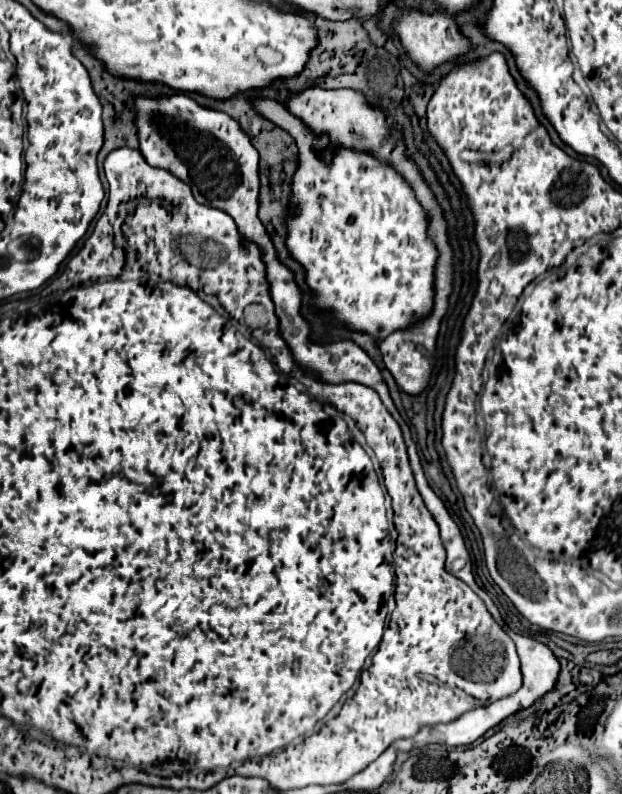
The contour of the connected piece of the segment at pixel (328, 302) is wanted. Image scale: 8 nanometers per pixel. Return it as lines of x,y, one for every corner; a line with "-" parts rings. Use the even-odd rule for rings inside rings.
264,96
250,100
254,110
274,120
276,126
292,134
300,150
300,166
294,174
292,184
292,216
288,218
288,240
286,246
290,254
306,268
306,282
314,290
314,304
318,308
328,308
334,316
352,330
366,330
374,336
388,336
398,328
406,328
414,318
424,318
432,310
432,284
434,284
434,264
436,248
426,236
426,216
418,200
412,194
412,188
406,180
388,164
380,164
370,154
356,150
336,150
332,164
326,166
316,156
328,140
324,136
314,136
302,120
292,116
280,102
274,102

